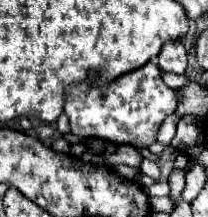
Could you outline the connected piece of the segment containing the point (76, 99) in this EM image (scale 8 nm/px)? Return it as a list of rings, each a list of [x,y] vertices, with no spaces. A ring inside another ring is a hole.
[[[153,61],[147,63],[147,67],[139,67],[139,71],[131,71],[131,75],[121,75],[107,87],[93,89],[85,83],[67,87],[63,107],[71,123],[71,133],[103,139],[115,145],[135,147],[149,147],[151,143],[155,143],[163,119],[175,113],[175,109],[175,91],[163,83],[161,69]]]

